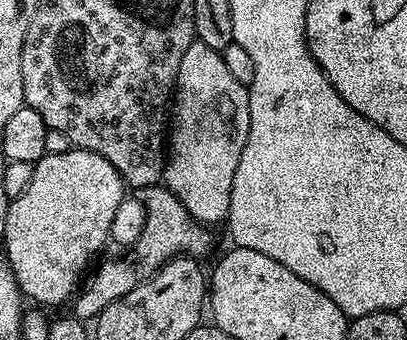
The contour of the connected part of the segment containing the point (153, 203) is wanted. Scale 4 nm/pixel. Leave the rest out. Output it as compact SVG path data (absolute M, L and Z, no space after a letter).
M166 185L147 186L138 191L137 197L143 201L143 227L135 238L135 251L120 262L101 263L99 271L91 279L86 279L85 285L73 298L73 314L80 320L98 318L102 310L109 308L109 304L137 288L146 278L153 277L171 259L190 256L199 260L202 259L202 254L211 250L211 234L207 231L210 229L193 216L189 216L185 204L181 204L181 200L177 200L177 196L173 196L173 192L168 190Z

